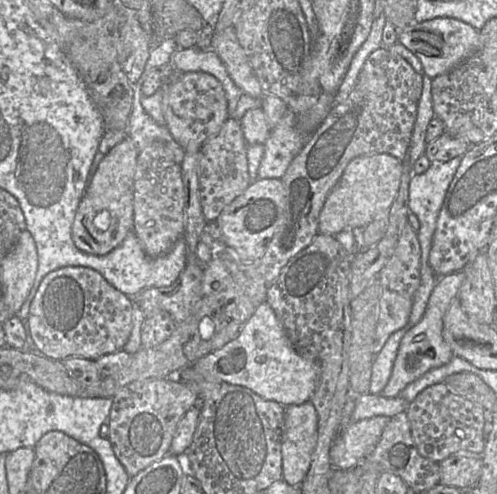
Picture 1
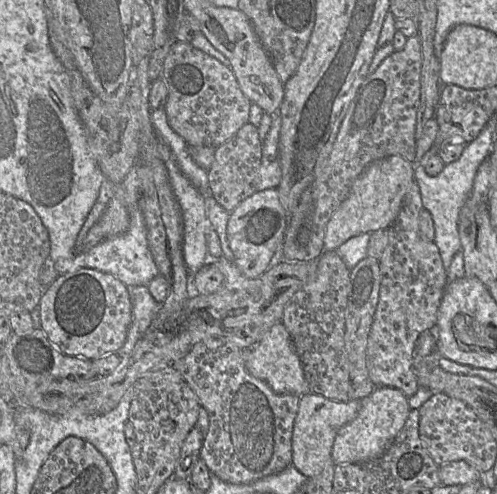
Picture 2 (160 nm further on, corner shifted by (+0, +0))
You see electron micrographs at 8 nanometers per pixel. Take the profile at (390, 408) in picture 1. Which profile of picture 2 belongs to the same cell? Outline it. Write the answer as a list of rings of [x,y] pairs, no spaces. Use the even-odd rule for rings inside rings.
[[[312,391],[301,396],[293,427],[291,465],[307,478],[319,475],[332,461],[331,451],[337,432],[356,417],[360,406],[361,400],[335,401]]]

